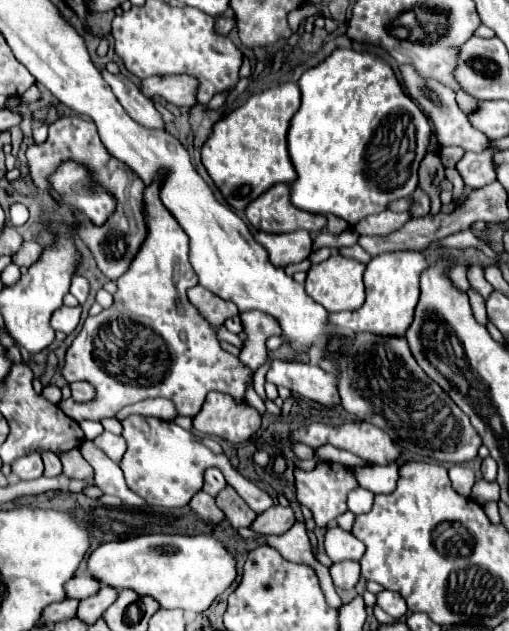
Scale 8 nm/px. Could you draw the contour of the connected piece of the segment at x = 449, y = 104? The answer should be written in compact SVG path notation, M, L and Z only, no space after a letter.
M399 66L399 70L401 70L403 84L407 88L409 98L415 100L419 104L419 108L427 114L427 118L431 120L433 130L435 130L437 140L439 140L441 146L461 146L465 152L483 152L483 148L489 140L483 132L475 130L469 124L467 116L457 106L451 88L445 88L445 84L437 84L437 80L425 80L423 76L417 76L417 70L413 66Z

